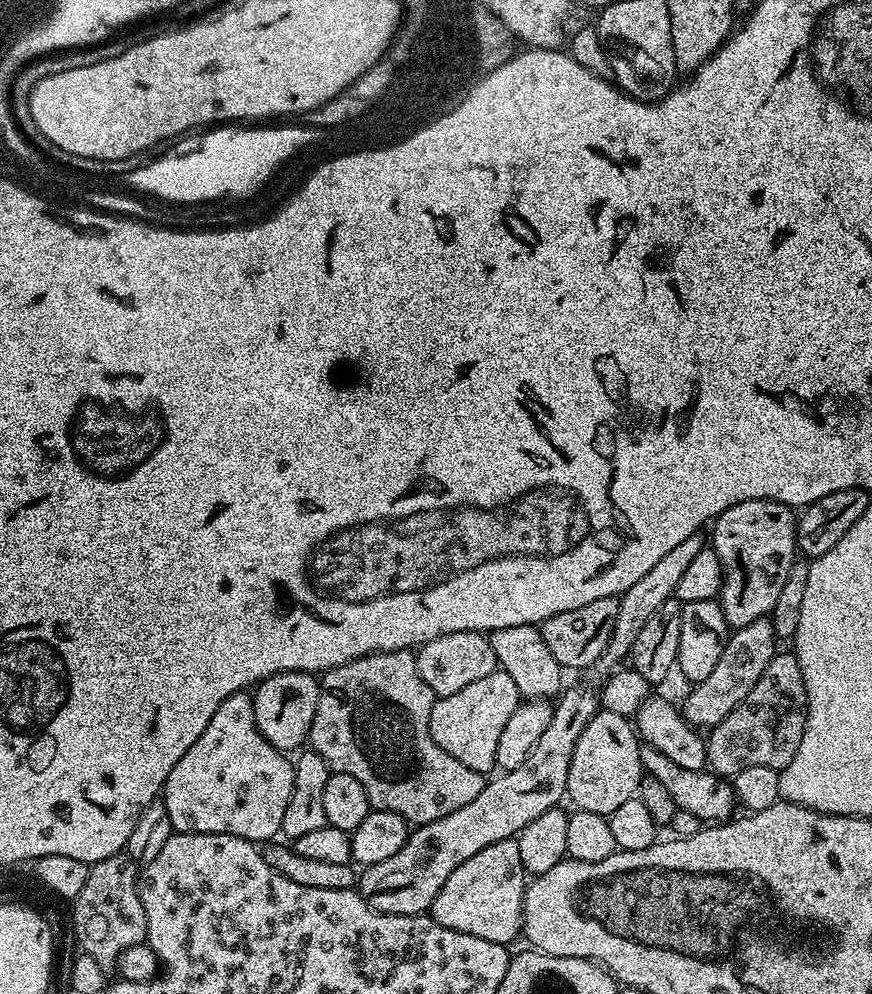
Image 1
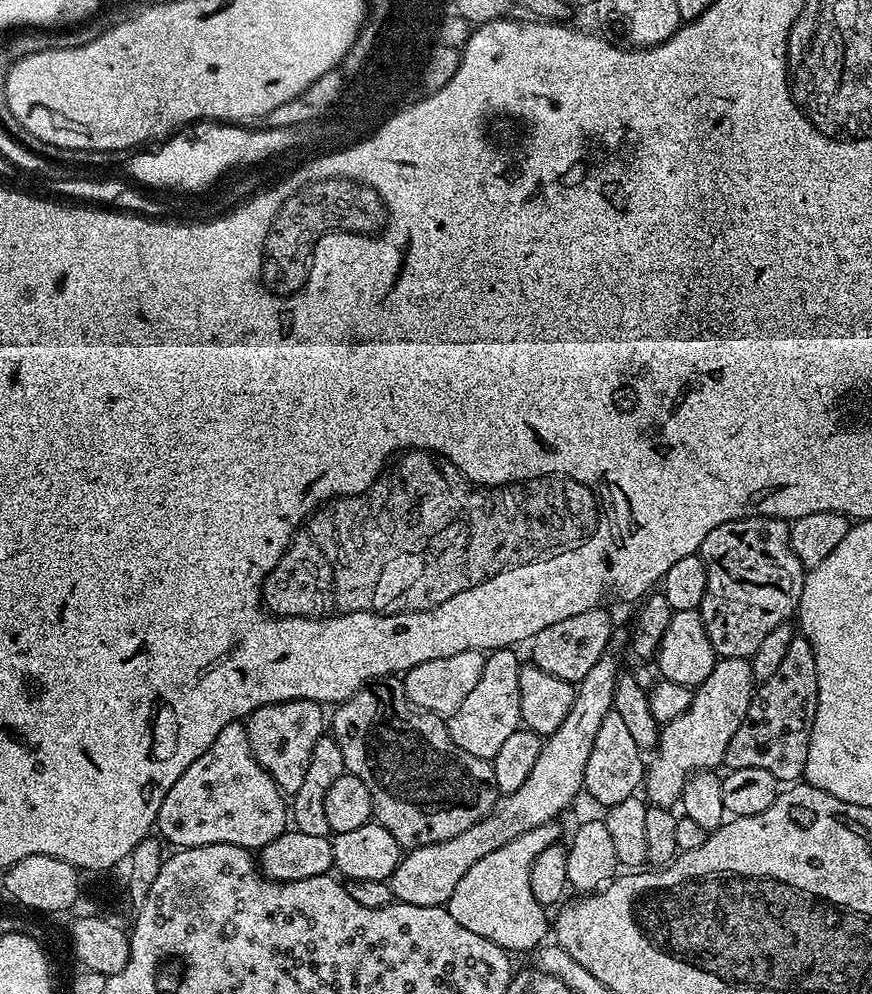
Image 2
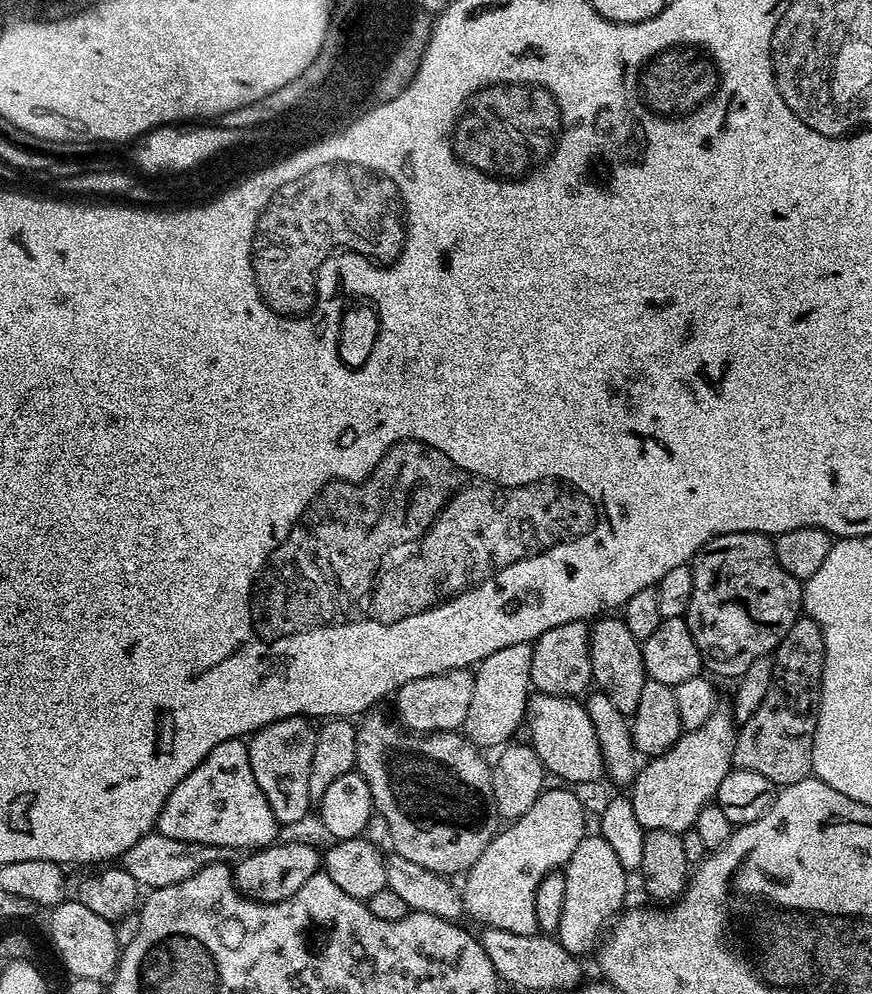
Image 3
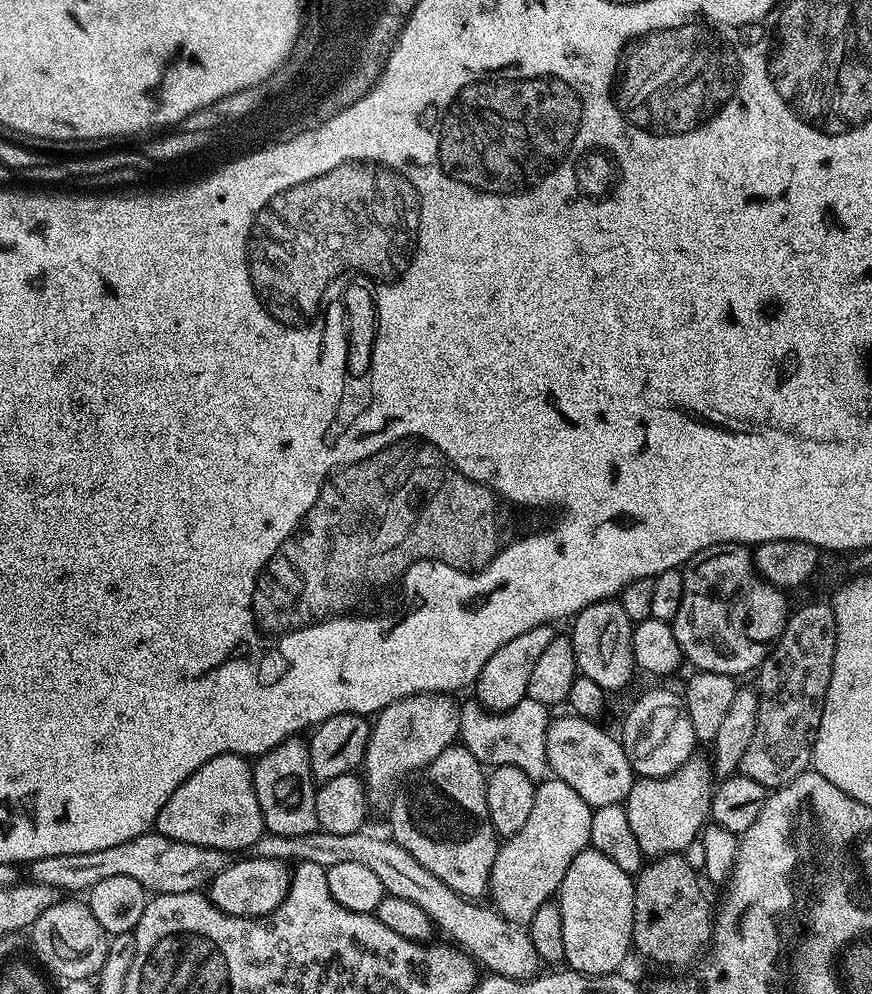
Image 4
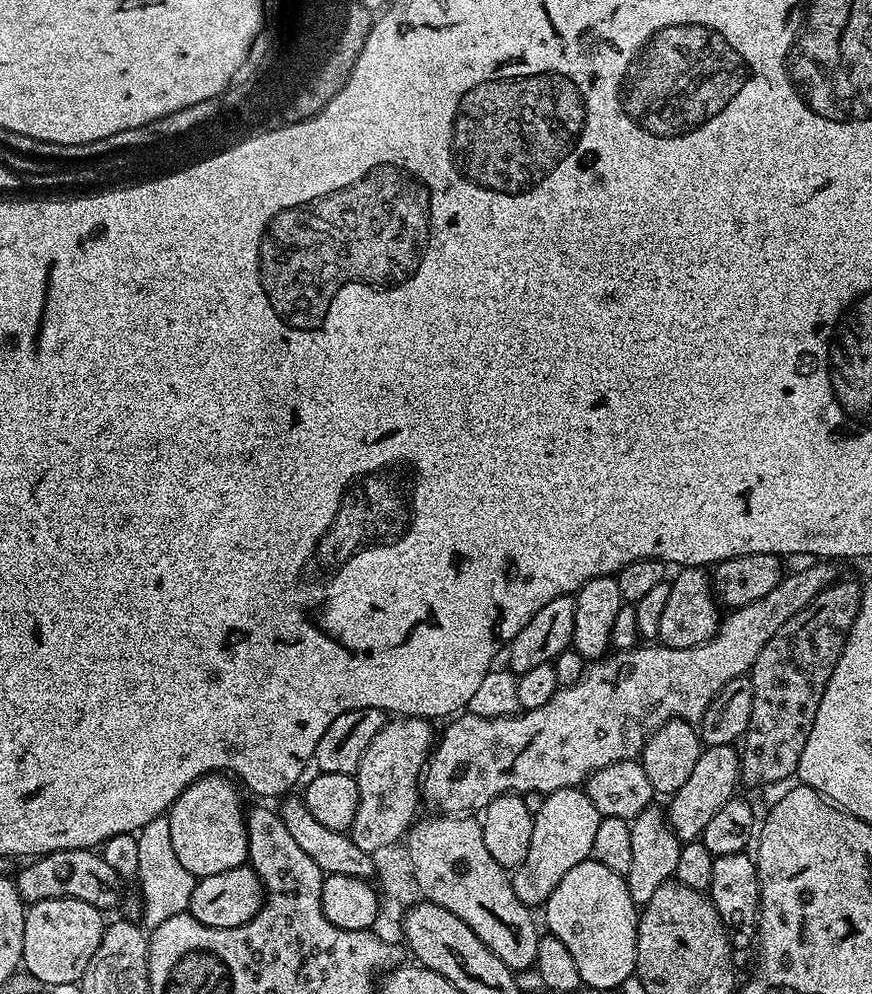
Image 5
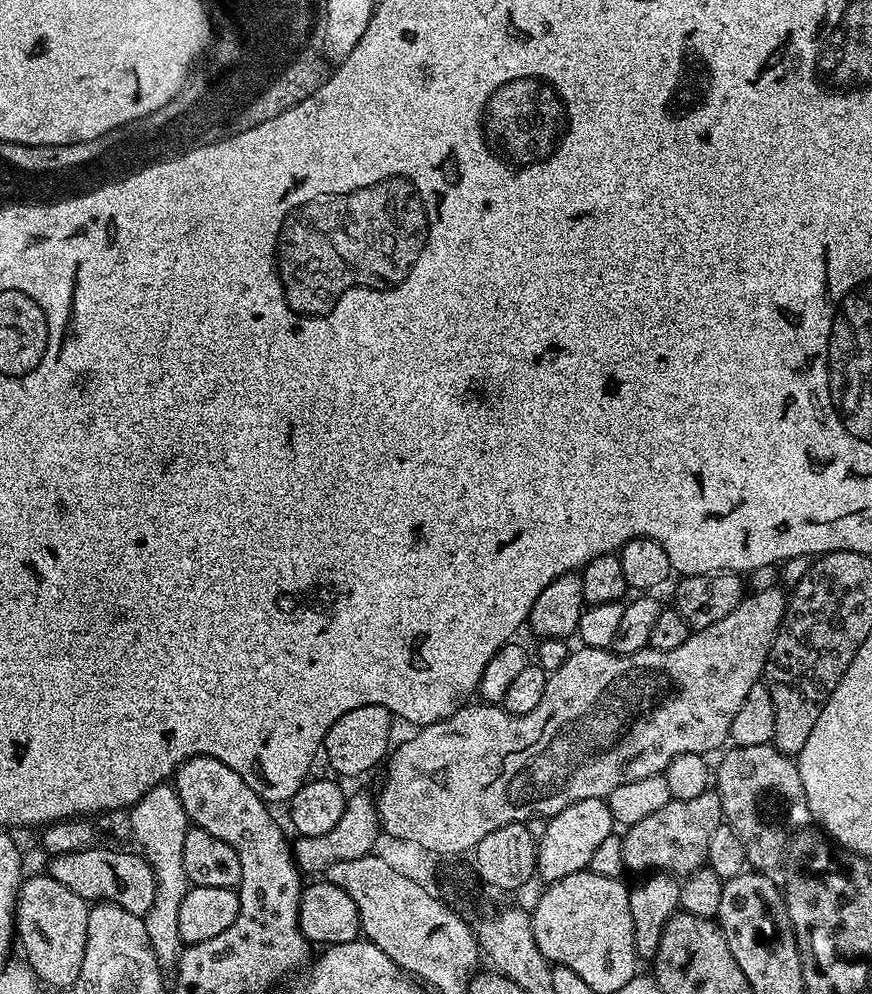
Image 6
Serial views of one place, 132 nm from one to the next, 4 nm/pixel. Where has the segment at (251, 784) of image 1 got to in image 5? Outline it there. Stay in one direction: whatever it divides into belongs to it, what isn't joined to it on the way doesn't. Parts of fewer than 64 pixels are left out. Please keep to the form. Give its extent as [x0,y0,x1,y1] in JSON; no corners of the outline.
[166,774,248,877]

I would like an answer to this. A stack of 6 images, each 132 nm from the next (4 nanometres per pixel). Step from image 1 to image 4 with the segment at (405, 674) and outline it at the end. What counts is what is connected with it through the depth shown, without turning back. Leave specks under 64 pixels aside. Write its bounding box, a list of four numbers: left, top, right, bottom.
[390,746,498,898]

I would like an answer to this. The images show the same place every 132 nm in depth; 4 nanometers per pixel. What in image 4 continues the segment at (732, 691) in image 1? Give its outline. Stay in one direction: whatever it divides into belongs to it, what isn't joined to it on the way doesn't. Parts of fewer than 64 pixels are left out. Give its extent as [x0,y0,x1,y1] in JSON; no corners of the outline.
[624,754,714,858]

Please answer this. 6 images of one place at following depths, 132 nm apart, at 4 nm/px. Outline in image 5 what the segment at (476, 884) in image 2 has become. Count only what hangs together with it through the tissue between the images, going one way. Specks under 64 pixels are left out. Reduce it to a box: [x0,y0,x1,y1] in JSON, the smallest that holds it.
[511,787,601,906]

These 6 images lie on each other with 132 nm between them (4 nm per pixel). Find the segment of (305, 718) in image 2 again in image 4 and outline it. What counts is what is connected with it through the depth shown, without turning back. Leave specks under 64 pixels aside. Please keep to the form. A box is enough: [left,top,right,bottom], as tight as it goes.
[252,739,320,836]

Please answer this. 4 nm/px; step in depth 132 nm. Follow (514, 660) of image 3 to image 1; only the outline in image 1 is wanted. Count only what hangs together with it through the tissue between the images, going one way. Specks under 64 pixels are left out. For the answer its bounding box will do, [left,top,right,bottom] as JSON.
[430,670,521,773]

